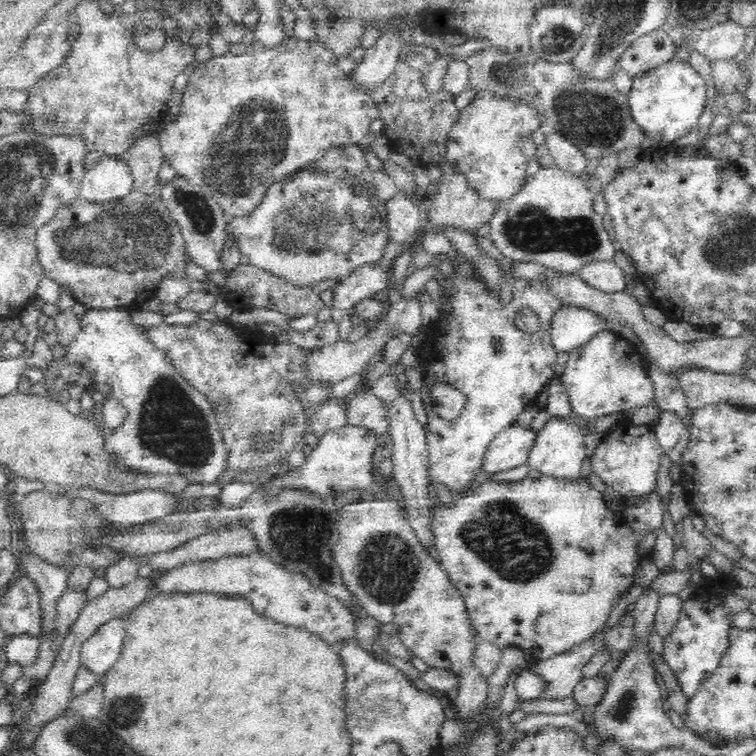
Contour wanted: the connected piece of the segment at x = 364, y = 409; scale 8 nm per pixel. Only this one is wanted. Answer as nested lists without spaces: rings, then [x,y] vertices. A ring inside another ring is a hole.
[[[362,386],[346,399],[347,425],[372,429],[376,436],[389,433],[389,411],[367,386]]]

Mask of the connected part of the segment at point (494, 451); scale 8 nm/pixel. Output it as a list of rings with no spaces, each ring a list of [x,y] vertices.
[[[517,423],[503,429],[486,452],[483,469],[491,474],[527,464],[537,438],[536,429],[524,428]]]

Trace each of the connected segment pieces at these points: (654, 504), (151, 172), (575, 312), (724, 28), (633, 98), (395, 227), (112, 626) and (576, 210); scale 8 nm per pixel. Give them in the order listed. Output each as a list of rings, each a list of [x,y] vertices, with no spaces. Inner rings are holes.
[[[654,490],[646,497],[640,498],[638,504],[627,506],[623,510],[623,517],[637,532],[657,531],[664,520],[662,498]]]
[[[144,135],[120,156],[130,167],[133,190],[153,193],[157,189],[159,170],[164,160],[156,135]]]
[[[562,305],[558,312],[554,313],[551,320],[551,344],[554,345],[556,352],[568,352],[569,354],[569,352],[586,344],[598,332],[607,328],[603,319],[591,310],[572,305]]]
[[[724,20],[713,28],[700,31],[693,39],[692,45],[695,52],[699,52],[710,62],[739,59],[747,31],[747,28]]]
[[[671,60],[633,77],[628,104],[636,124],[656,142],[672,142],[697,126],[705,109],[707,86],[689,62]]]
[[[392,197],[385,202],[387,210],[388,239],[389,241],[405,244],[415,241],[417,232],[424,225],[424,213],[414,206],[408,198]]]
[[[124,616],[112,618],[87,638],[81,648],[81,666],[98,674],[106,674],[118,662],[125,637]]]
[[[534,166],[520,192],[511,199],[501,200],[498,210],[490,219],[492,241],[499,252],[516,263],[531,262],[575,274],[585,264],[613,261],[618,247],[607,216],[594,211],[593,193],[581,174],[562,170],[557,166]]]

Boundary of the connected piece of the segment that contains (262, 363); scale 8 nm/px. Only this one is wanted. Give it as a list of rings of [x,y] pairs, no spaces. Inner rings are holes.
[[[198,319],[193,323],[187,324],[167,324],[160,323],[155,328],[145,331],[148,335],[148,340],[154,347],[168,355],[172,364],[177,368],[177,371],[202,394],[207,396],[207,399],[214,405],[214,402],[222,402],[229,400],[231,407],[229,408],[230,418],[227,421],[221,421],[222,435],[226,440],[226,445],[230,447],[229,467],[225,470],[225,475],[222,475],[222,480],[218,480],[218,485],[223,487],[226,484],[233,483],[234,480],[245,471],[264,469],[261,475],[262,479],[272,477],[277,474],[281,466],[286,463],[284,457],[297,446],[306,444],[305,436],[309,432],[307,425],[308,417],[305,413],[305,408],[301,398],[296,395],[294,384],[299,383],[305,391],[306,398],[316,407],[326,398],[328,398],[331,388],[322,387],[320,383],[306,385],[306,351],[302,347],[290,344],[280,344],[278,339],[272,334],[264,334],[261,330],[250,330],[240,328],[237,331],[237,326],[229,323],[224,324],[221,321],[211,321],[207,319]],[[296,417],[296,424],[285,428],[287,422]],[[272,439],[272,452],[259,454],[259,450],[255,450],[257,446],[253,446],[255,440]]]

